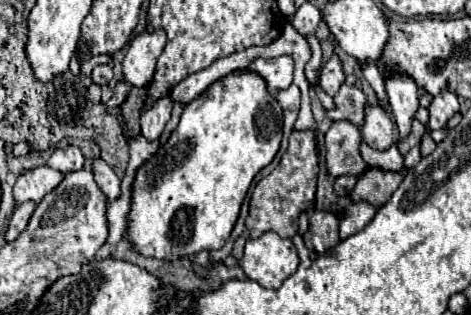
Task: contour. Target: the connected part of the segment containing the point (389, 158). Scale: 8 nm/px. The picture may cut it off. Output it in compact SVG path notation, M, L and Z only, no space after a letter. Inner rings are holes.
M362 143L360 153L370 167L378 167L378 169L384 169L384 171L402 171L402 167L404 167L404 157L402 157L396 143L390 149L384 149L384 151L370 149L366 143Z

